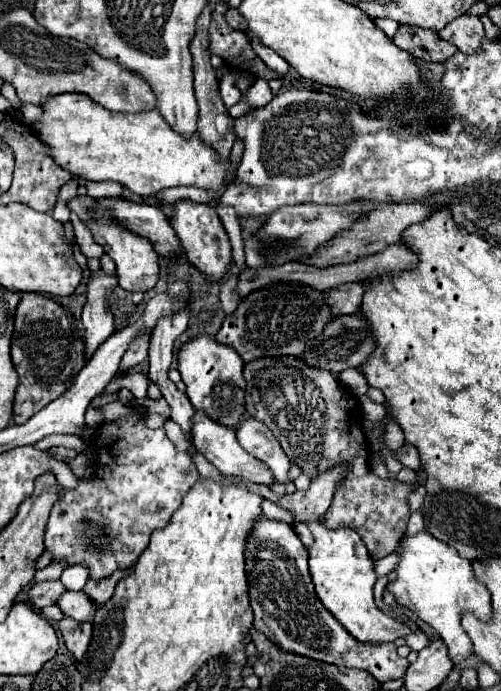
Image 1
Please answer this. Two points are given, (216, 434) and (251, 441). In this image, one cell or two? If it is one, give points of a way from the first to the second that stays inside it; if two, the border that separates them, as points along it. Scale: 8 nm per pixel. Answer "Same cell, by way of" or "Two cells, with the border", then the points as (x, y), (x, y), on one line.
Two cells, with the border (235, 431), (239, 444), (251, 456), (264, 462), (266, 467), (270, 468), (276, 483)

